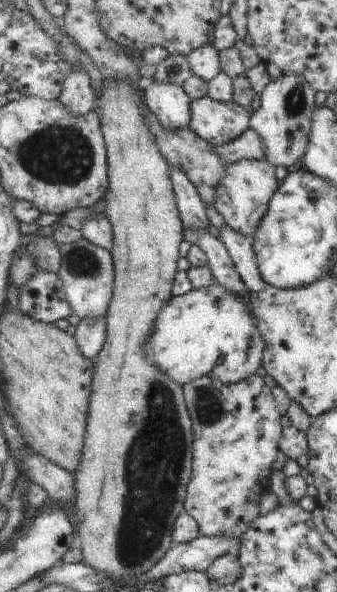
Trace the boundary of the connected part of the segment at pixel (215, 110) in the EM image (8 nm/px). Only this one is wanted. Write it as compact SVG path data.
M209 96L199 100L194 100L191 103L192 119L190 127L201 138L207 139L215 147L226 145L233 142L251 129L252 111L247 107L241 106L235 100L230 103L222 103L216 101Z

